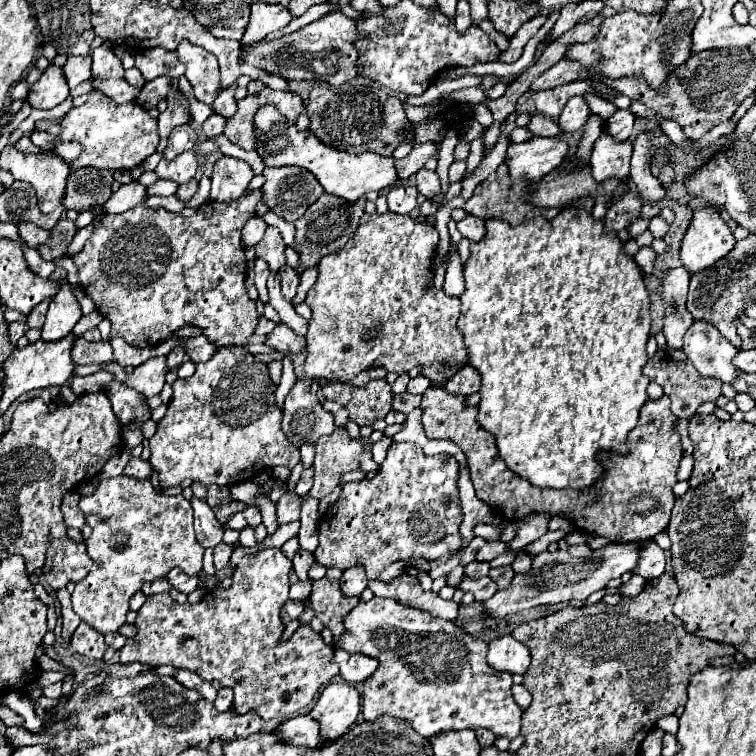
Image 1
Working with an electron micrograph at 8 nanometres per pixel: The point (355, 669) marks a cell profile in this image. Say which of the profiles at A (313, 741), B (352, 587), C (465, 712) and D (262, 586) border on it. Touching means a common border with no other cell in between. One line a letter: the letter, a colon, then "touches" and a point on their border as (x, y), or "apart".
A: apart
B: apart
C: touches (361, 653)
D: touches (334, 662)

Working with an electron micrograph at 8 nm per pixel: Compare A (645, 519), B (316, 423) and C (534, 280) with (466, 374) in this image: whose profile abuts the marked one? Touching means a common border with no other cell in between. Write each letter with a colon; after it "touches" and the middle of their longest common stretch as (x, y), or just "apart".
A: touches (453, 393)
B: apart
C: touches (479, 374)

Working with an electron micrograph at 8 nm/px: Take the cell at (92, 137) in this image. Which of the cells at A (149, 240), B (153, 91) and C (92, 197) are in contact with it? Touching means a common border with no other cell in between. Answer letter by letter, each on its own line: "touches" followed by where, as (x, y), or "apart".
A: apart
B: touches (140, 105)
C: touches (92, 167)

